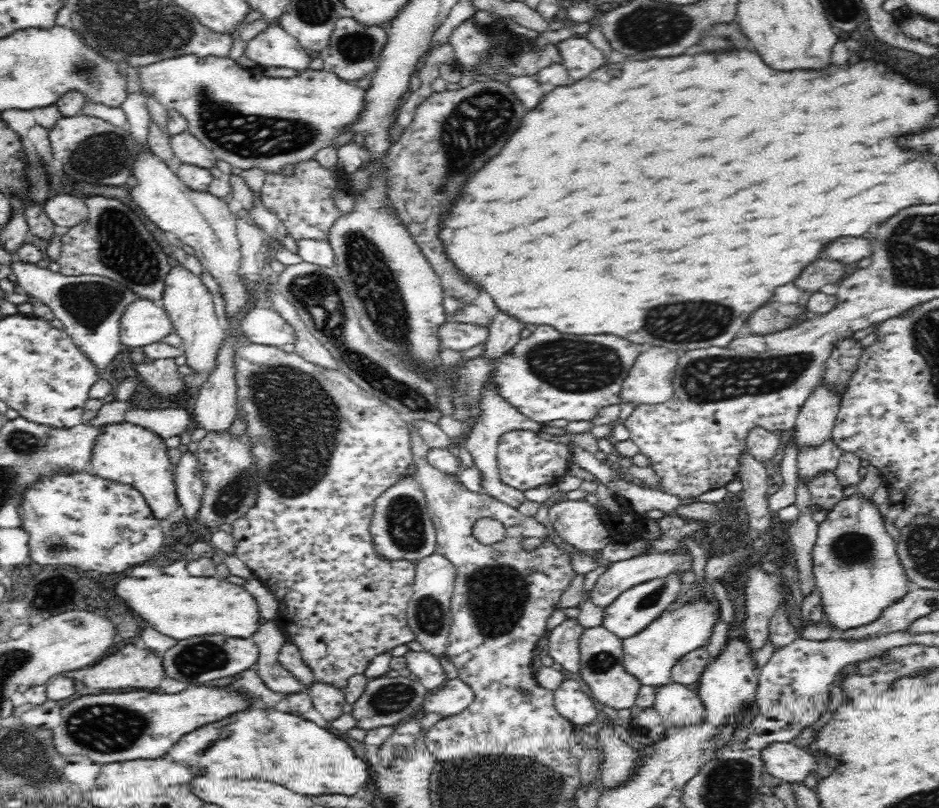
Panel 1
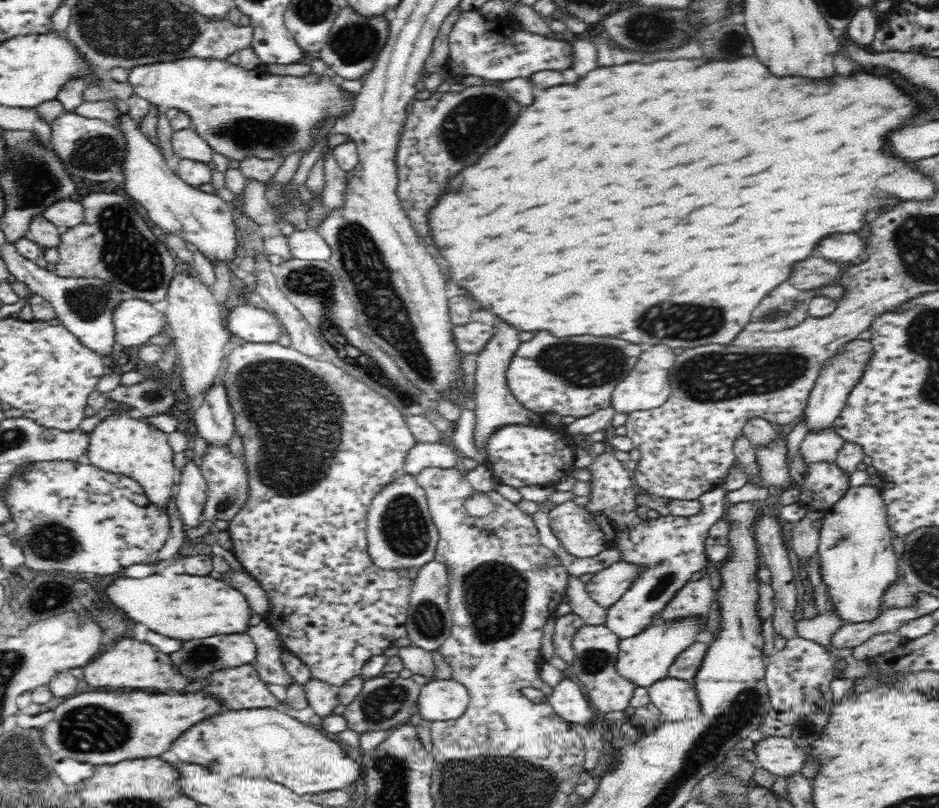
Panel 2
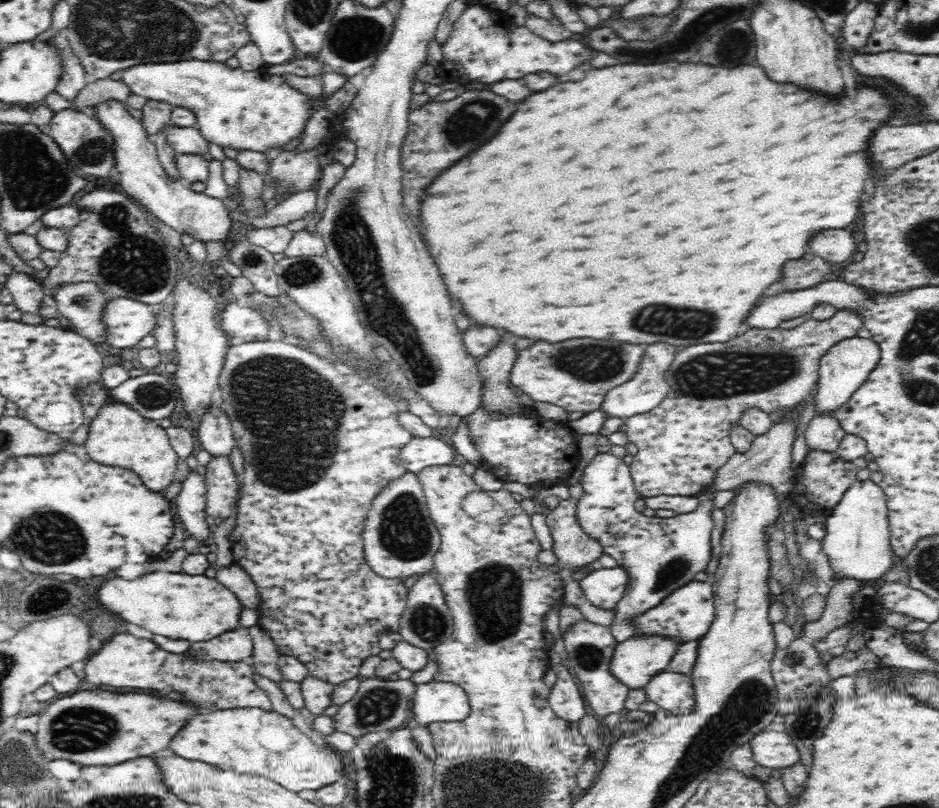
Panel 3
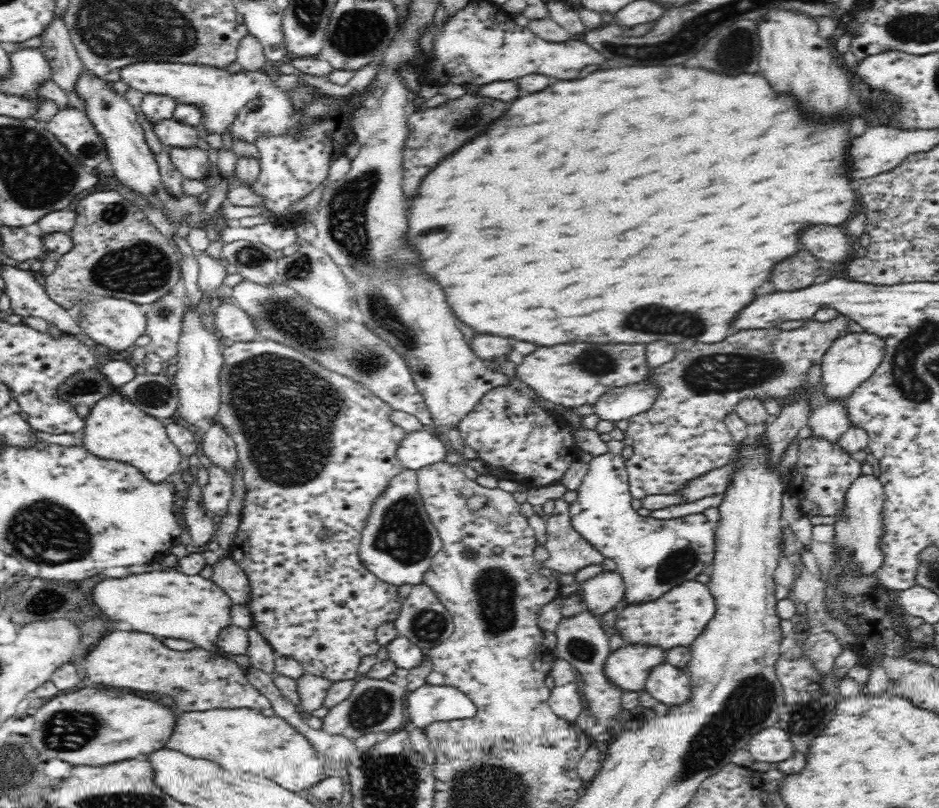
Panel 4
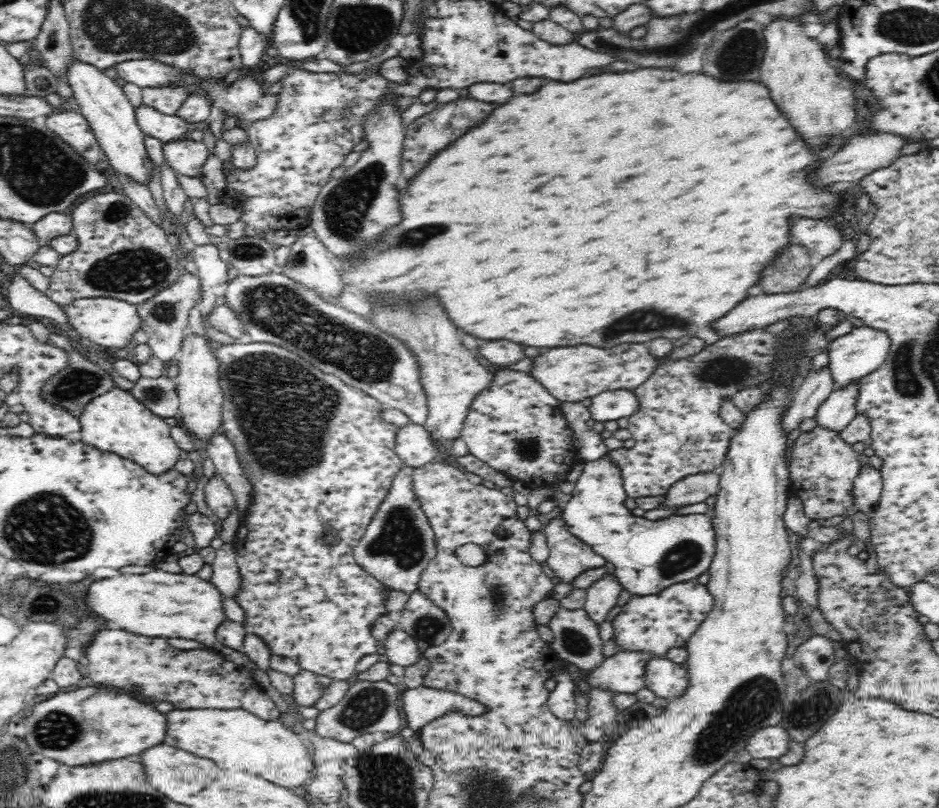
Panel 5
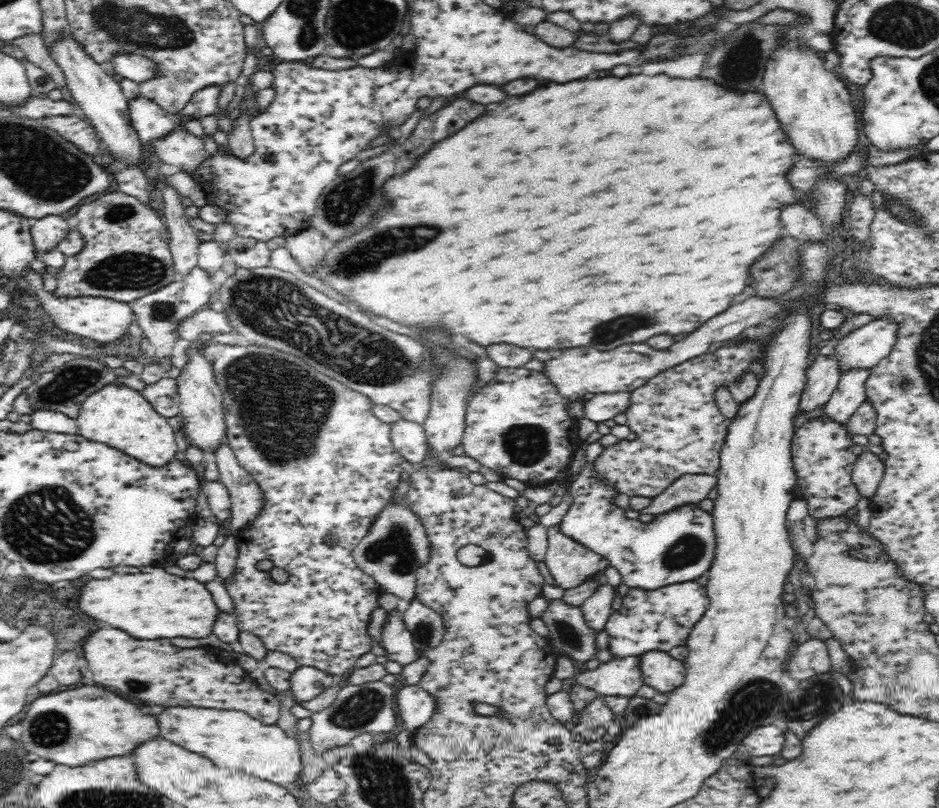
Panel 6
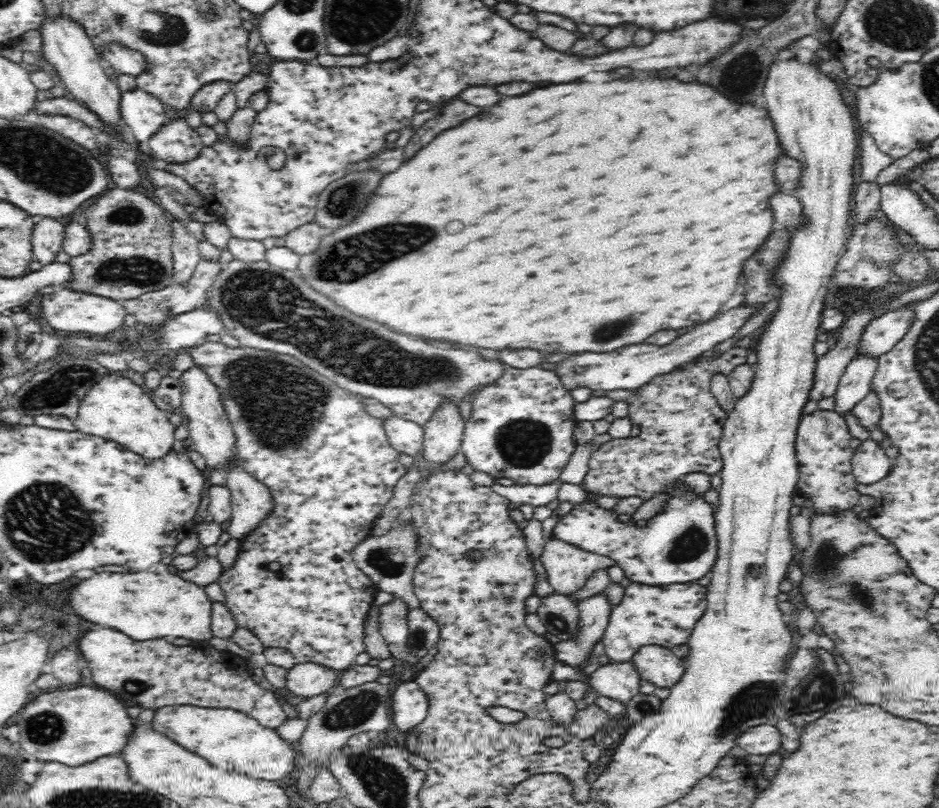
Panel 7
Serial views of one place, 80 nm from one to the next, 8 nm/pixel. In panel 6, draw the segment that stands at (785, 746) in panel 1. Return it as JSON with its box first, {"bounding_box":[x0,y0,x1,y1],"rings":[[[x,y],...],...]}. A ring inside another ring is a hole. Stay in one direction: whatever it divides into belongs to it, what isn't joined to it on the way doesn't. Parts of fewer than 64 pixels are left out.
{"bounding_box":[742,724,785,757],"rings":[[[770,724],[750,730],[742,740],[744,747],[751,757],[774,756],[785,746],[785,732]]]}

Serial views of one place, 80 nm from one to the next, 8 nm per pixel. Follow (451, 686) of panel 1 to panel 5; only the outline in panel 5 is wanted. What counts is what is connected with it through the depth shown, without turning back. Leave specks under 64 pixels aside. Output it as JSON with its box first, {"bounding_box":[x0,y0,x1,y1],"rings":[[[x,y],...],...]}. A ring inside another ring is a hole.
{"bounding_box":[400,685,486,732],"rings":[[[424,685],[404,689],[400,701],[408,727],[416,732],[450,710],[456,710],[458,715],[468,717],[477,717],[486,712],[486,706],[481,702],[452,691],[428,688]]]}

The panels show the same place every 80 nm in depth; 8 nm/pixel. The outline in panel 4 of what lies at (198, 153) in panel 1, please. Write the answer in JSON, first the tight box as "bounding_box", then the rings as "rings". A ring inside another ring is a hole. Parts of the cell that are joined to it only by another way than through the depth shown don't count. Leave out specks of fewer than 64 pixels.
{"bounding_box":[152,117,202,146],"rings":[[[174,117],[158,120],[152,125],[152,130],[164,146],[197,146],[198,136],[202,135],[199,127],[176,120]]]}

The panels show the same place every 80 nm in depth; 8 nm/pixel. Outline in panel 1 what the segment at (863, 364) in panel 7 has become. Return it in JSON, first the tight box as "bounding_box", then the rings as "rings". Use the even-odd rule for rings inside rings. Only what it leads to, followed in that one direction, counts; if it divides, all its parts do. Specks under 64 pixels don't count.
{"bounding_box":[797,438,842,484],"rings":[[[832,438],[824,440],[818,446],[804,446],[799,449],[797,454],[797,466],[799,476],[802,477],[804,484],[812,480],[816,474],[822,473],[822,470],[835,470],[842,456],[842,450]]]}

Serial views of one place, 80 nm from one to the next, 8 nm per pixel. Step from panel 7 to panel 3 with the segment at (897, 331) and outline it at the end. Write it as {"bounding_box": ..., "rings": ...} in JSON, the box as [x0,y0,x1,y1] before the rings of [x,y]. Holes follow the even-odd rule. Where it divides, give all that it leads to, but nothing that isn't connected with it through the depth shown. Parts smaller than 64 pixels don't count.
{"bounding_box":[816,338,881,413],"rings":[[[846,338],[834,347],[826,350],[826,354],[821,358],[818,377],[818,394],[816,394],[817,413],[834,413],[841,408],[866,382],[867,376],[871,373],[874,366],[877,365],[881,357],[878,343],[874,343],[872,338]]]}

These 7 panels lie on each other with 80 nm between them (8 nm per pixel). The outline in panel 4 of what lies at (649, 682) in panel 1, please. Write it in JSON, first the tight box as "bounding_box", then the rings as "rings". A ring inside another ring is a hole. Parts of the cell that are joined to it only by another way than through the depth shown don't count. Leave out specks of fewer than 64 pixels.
{"bounding_box":[605,644,665,691],"rings":[[[649,644],[618,647],[605,660],[605,677],[623,691],[644,691],[649,673],[665,661],[665,652]]]}

